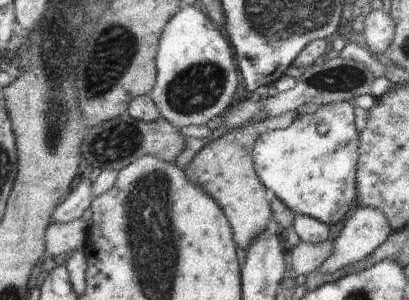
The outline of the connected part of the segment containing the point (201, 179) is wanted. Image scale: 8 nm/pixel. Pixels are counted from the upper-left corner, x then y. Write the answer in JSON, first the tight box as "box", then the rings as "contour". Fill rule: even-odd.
{"box":[186,110,298,250],"contour":[[[288,110],[284,114],[271,115],[265,119],[256,119],[246,122],[238,130],[224,132],[220,138],[208,142],[198,154],[186,165],[186,178],[192,184],[198,184],[208,192],[222,212],[226,215],[233,230],[236,244],[246,250],[250,242],[260,234],[273,229],[275,233],[280,230],[275,225],[274,214],[268,203],[267,188],[260,182],[252,162],[252,150],[256,139],[267,130],[286,129],[298,116],[295,110]]]}

